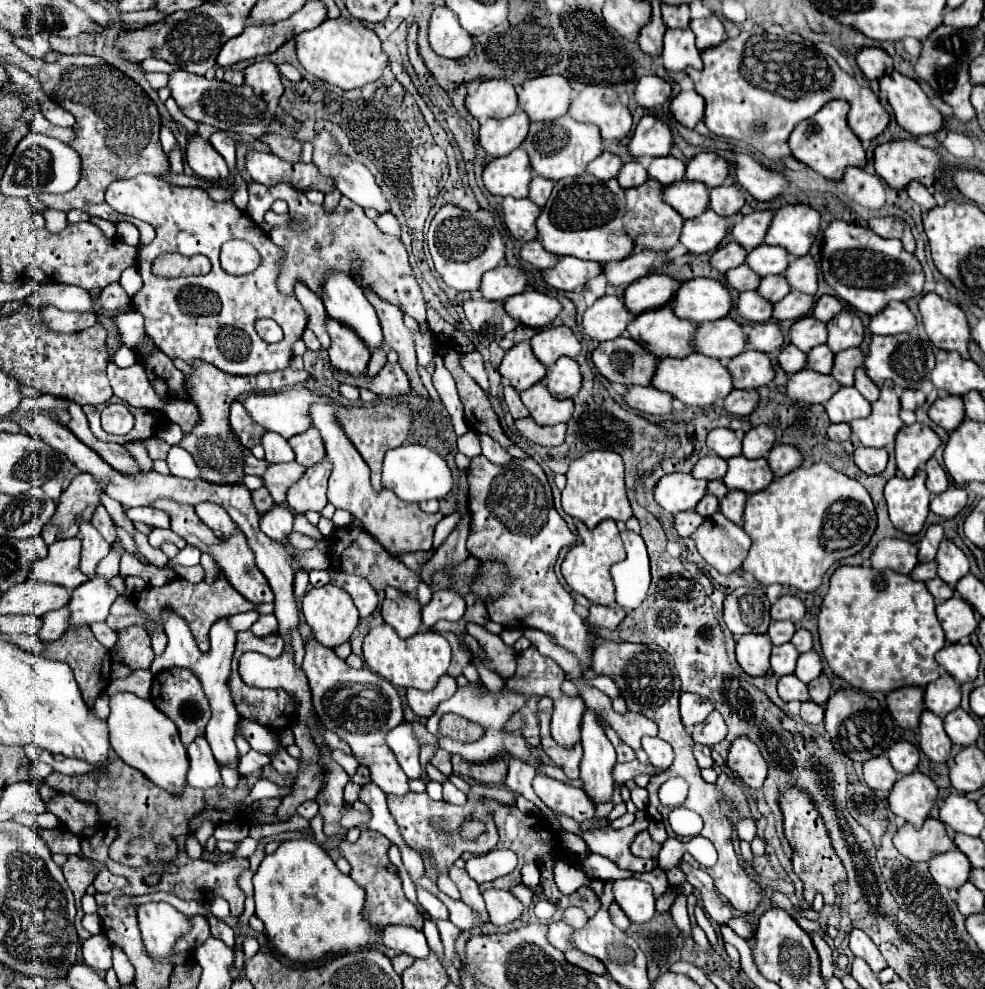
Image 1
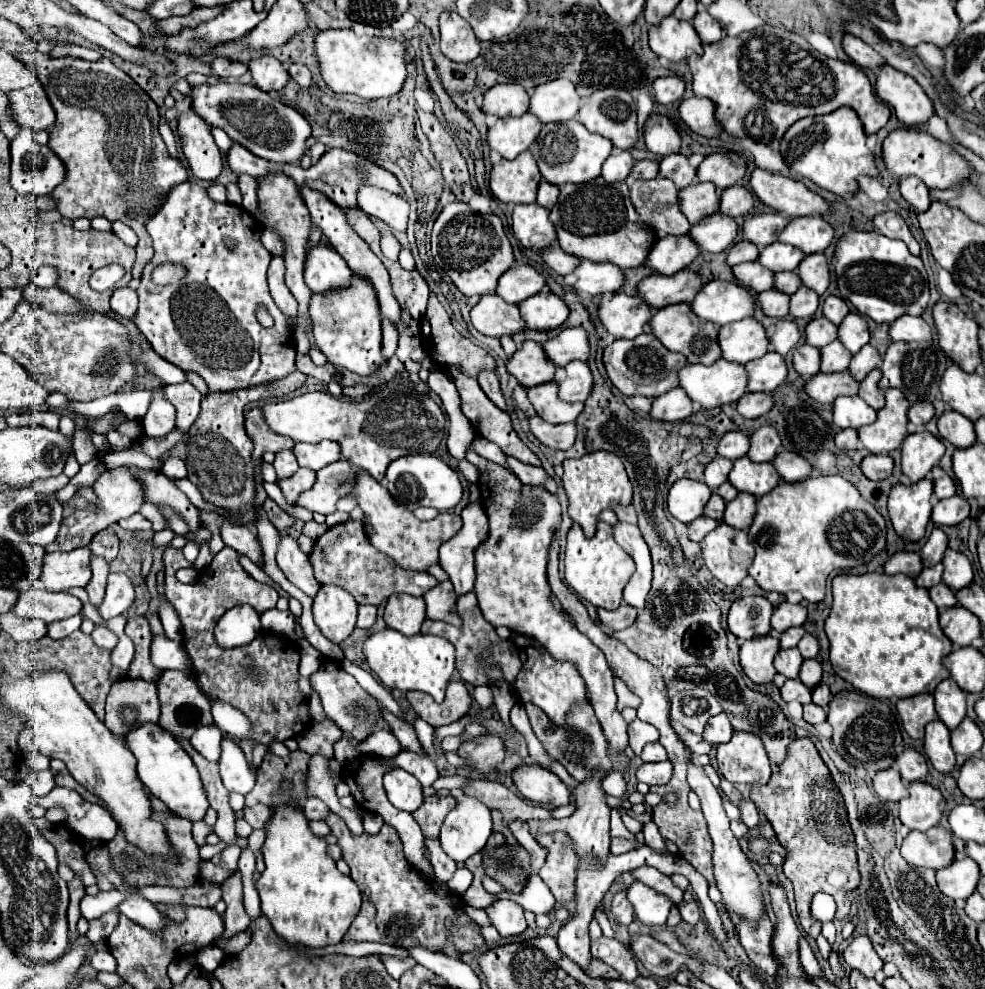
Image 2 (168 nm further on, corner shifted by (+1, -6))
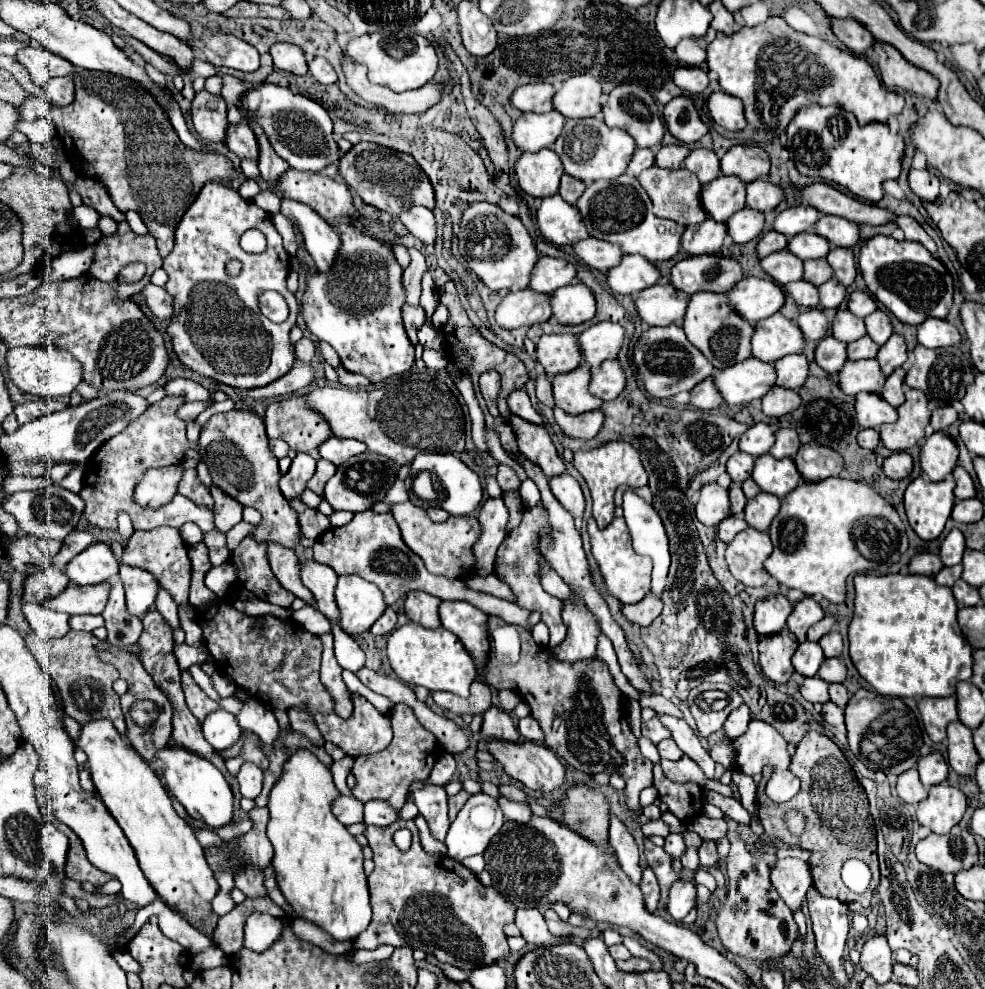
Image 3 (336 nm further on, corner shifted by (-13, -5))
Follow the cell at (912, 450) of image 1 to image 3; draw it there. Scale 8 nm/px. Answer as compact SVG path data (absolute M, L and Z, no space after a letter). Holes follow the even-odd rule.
M934 432L928 436L920 448L920 468L932 480L944 480L956 466L958 448L954 440L944 432Z

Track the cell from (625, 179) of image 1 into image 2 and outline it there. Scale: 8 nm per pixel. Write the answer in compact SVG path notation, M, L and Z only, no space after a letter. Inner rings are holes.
M642 159L642 161L636 161L630 177L632 179L654 179L658 175L658 161L652 161L652 159Z

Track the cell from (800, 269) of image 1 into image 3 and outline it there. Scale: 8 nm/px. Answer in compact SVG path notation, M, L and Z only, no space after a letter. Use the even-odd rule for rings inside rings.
M830 248L826 262L834 270L834 278L840 280L840 284L850 286L856 278L856 262L850 248Z

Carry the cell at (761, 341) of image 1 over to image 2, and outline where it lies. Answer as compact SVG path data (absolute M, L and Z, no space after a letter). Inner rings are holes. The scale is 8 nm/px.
M780 319L776 323L774 335L770 335L772 347L776 353L786 355L790 349L794 349L802 339L802 331L794 319Z

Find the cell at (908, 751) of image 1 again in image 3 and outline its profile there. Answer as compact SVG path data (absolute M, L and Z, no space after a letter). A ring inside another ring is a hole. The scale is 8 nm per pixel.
M930 752L928 756L922 756L918 760L918 772L920 772L922 784L928 788L946 780L948 764L940 752Z

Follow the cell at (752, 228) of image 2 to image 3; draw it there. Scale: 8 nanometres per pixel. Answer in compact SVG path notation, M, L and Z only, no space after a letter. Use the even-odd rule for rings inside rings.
M794 206L794 208L786 208L776 216L776 220L772 222L772 230L784 234L786 238L792 238L800 232L810 232L816 220L818 220L816 208Z

